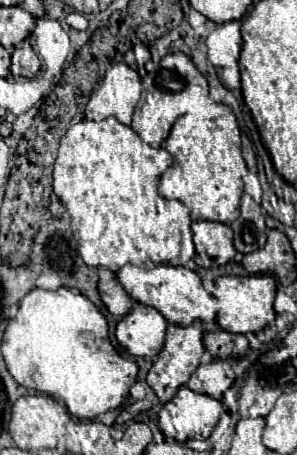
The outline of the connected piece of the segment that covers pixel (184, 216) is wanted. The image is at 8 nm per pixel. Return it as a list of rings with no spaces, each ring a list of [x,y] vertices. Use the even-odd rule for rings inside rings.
[[[105,119],[105,121],[79,121],[75,123],[73,127],[67,129],[67,133],[61,137],[61,143],[59,143],[59,151],[57,151],[57,157],[55,157],[55,163],[53,163],[53,195],[65,205],[65,209],[69,211],[71,215],[71,227],[73,235],[75,235],[75,241],[77,241],[77,249],[83,257],[83,261],[89,265],[89,267],[107,267],[109,271],[119,271],[123,265],[141,265],[141,267],[155,267],[159,263],[167,263],[167,265],[187,265],[193,255],[195,255],[195,245],[193,245],[193,237],[191,237],[191,231],[189,231],[189,209],[181,203],[181,201],[175,201],[175,199],[165,199],[159,195],[157,191],[157,183],[161,179],[161,173],[171,165],[173,157],[163,149],[163,147],[151,147],[147,143],[141,141],[141,137],[129,127],[129,125],[123,125],[115,119]]]

